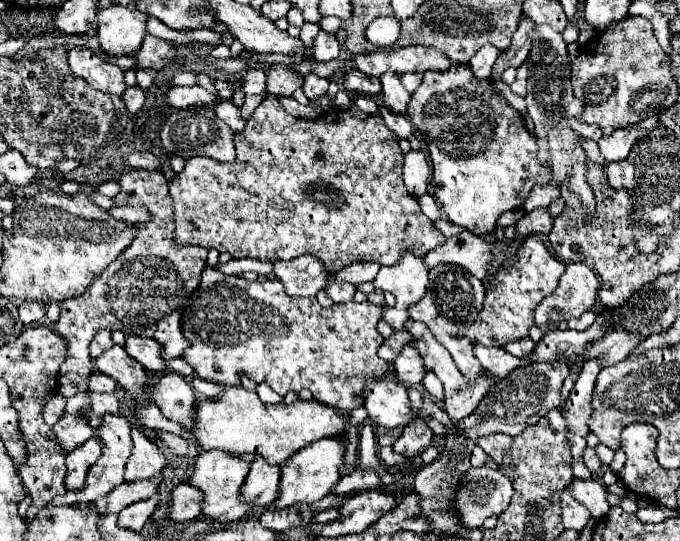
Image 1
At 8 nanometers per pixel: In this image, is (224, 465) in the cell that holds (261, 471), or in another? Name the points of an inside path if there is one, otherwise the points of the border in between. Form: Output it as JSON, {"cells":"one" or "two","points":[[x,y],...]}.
{"cells":"two","points":[[251,463],[251,468],[248,472],[248,477],[246,478],[246,481],[243,485],[242,497],[245,501],[252,501],[255,504],[255,507]]}

